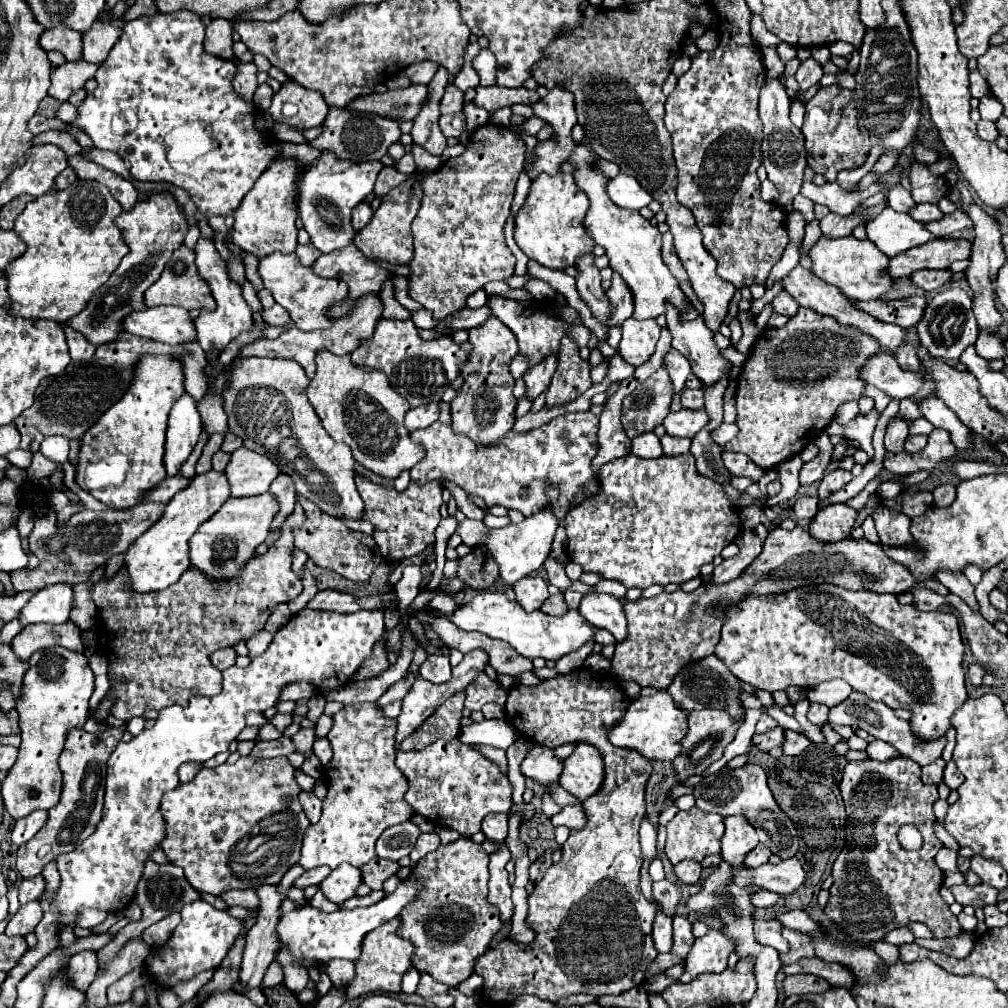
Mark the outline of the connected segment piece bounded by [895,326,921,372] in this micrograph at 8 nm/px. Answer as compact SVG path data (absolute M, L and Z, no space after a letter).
M909 328L907 334L905 334L905 344L895 352L895 358L897 362L903 366L903 368L909 368L909 370L921 370L921 360L917 356L917 344L919 344L919 336L917 336L917 328Z

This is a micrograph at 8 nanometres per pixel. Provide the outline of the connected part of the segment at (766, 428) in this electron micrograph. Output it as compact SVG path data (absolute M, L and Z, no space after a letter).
M799 308L799 312L793 318L789 318L789 322L781 328L761 330L761 336L757 338L737 378L735 424L739 426L739 434L725 446L725 450L747 454L763 470L775 468L787 458L797 456L799 450L811 444L815 436L819 436L831 424L837 408L843 402L861 398L865 382L859 378L859 372L865 368L871 356L883 352L885 350L873 336L867 336L865 332L851 326L841 326L831 316L821 316L807 308Z

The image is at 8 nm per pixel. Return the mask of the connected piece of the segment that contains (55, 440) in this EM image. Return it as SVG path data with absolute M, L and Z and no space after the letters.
M49 436L45 442L41 442L39 452L53 462L67 462L69 440L65 440L63 436Z

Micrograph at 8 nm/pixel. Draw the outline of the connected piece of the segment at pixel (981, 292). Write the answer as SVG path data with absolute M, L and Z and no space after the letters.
M959 200L957 204L957 210L969 214L969 218L975 222L975 242L973 242L973 248L971 248L971 256L969 256L969 266L965 270L965 280L969 284L969 288L973 290L973 312L975 312L975 318L977 318L977 326L979 330L985 330L989 334L997 334L999 326L1003 324L1003 316L999 314L999 310L995 308L995 290L993 290L993 282L997 278L997 272L999 268L1005 264L1005 254L1003 254L1003 244L1001 244L1001 232L999 232L999 224L987 216L977 204L969 204L967 208L963 206L963 202Z

